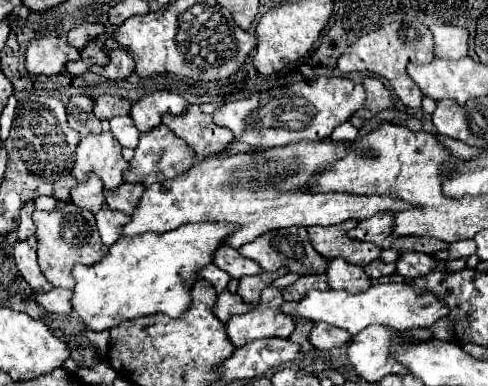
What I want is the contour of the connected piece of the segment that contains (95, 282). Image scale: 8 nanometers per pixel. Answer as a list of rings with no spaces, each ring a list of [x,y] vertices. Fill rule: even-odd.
[[[187,223],[159,235],[143,233],[117,239],[99,263],[77,263],[73,267],[73,313],[93,331],[105,331],[117,323],[155,313],[179,317],[191,303],[189,291],[197,279],[195,271],[211,263],[213,251],[231,229],[233,227],[227,223]]]

